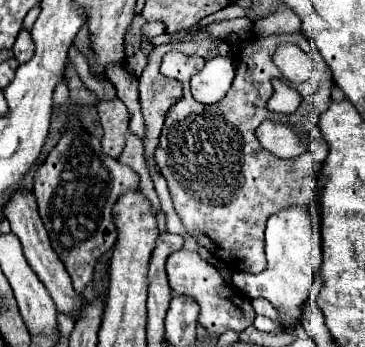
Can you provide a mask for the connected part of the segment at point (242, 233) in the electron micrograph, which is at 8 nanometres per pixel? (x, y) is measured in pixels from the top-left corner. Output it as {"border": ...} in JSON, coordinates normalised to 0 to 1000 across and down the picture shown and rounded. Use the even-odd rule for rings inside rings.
{"border":[[[745,101],[701,112],[660,147],[633,254],[605,291],[575,308],[548,303],[521,274],[521,245],[510,245],[499,285],[460,314],[438,412],[427,424],[427,470],[460,522],[477,602],[515,677],[542,689],[542,700],[586,735],[603,735],[630,781],[723,781],[723,648],[734,625],[778,597],[855,585],[866,539],[860,510],[899,447],[899,418],[877,395],[871,337],[904,303],[904,262],[904,199],[844,107]],[[773,124],[816,130],[833,153],[849,153],[855,170],[849,228],[833,245],[800,245],[822,262],[827,291],[844,303],[844,326],[822,331],[822,320],[811,320],[784,343],[822,372],[822,395],[833,418],[844,418],[844,441],[795,464],[745,452],[745,441],[707,418],[696,389],[701,366],[723,343],[778,331],[745,326],[729,308],[751,268],[745,233],[767,222],[745,182],[745,153]]]}

